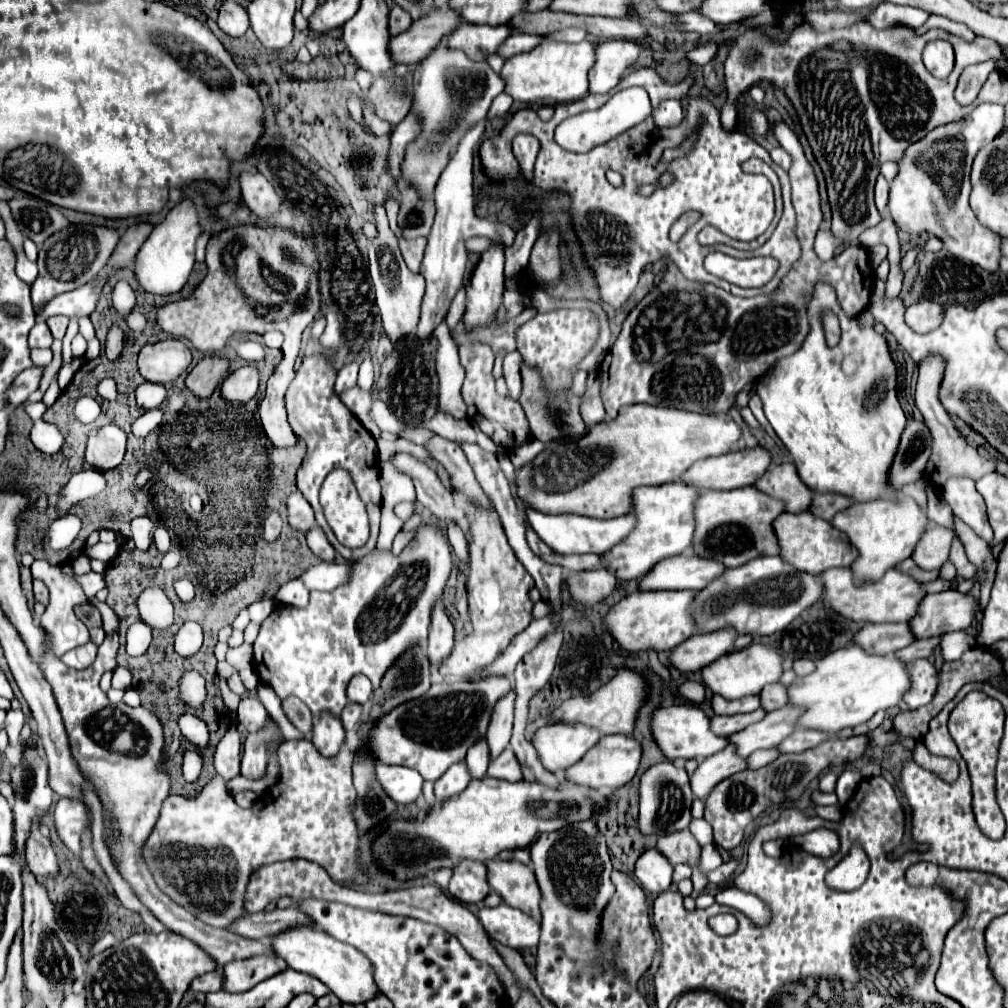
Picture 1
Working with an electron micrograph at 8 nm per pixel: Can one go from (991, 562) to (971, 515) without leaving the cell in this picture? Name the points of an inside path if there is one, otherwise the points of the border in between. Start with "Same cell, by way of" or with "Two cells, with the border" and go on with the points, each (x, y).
Two cells, with the border (953, 516), (960, 518), (961, 522), (969, 525), (976, 535), (985, 539), (989, 544)

